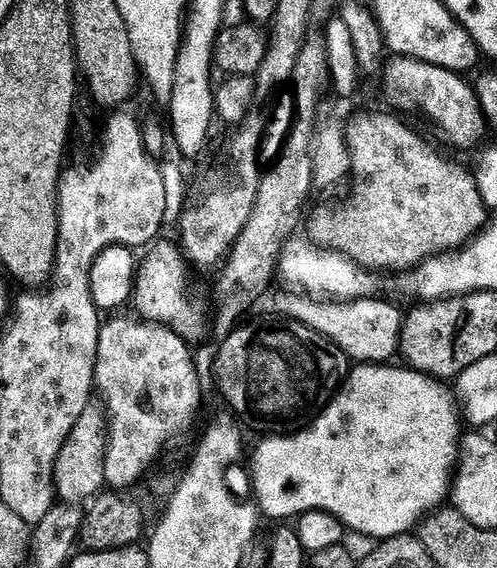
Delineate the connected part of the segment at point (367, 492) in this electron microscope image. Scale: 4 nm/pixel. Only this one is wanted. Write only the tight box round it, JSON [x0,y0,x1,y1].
[255,364,460,538]

